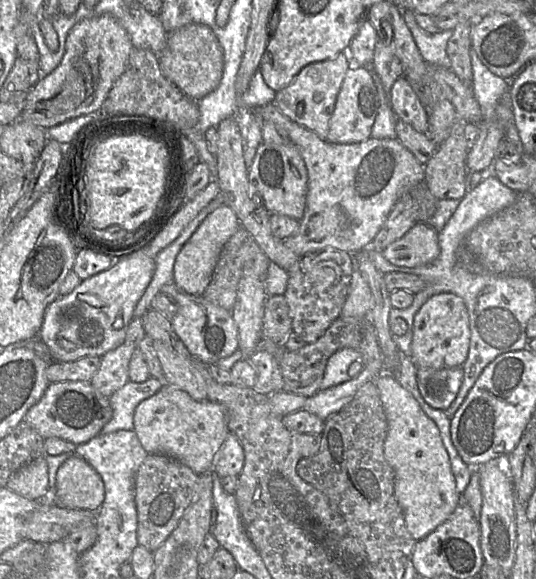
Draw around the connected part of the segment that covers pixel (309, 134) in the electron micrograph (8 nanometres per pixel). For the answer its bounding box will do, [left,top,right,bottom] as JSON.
[252,104,424,258]

